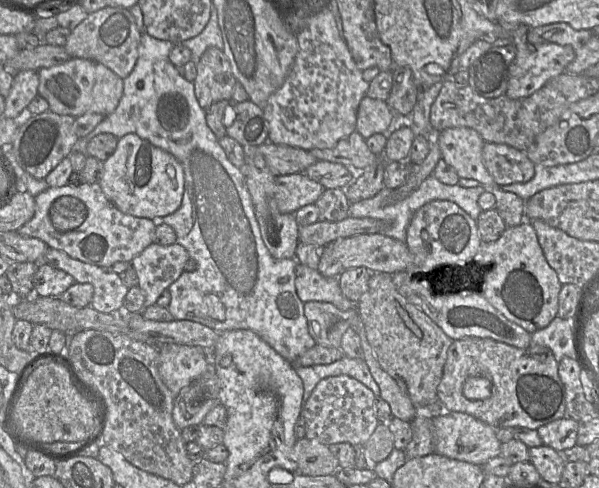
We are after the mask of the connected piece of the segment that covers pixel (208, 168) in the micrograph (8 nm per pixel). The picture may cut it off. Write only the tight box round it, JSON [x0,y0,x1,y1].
[74,33,316,362]

